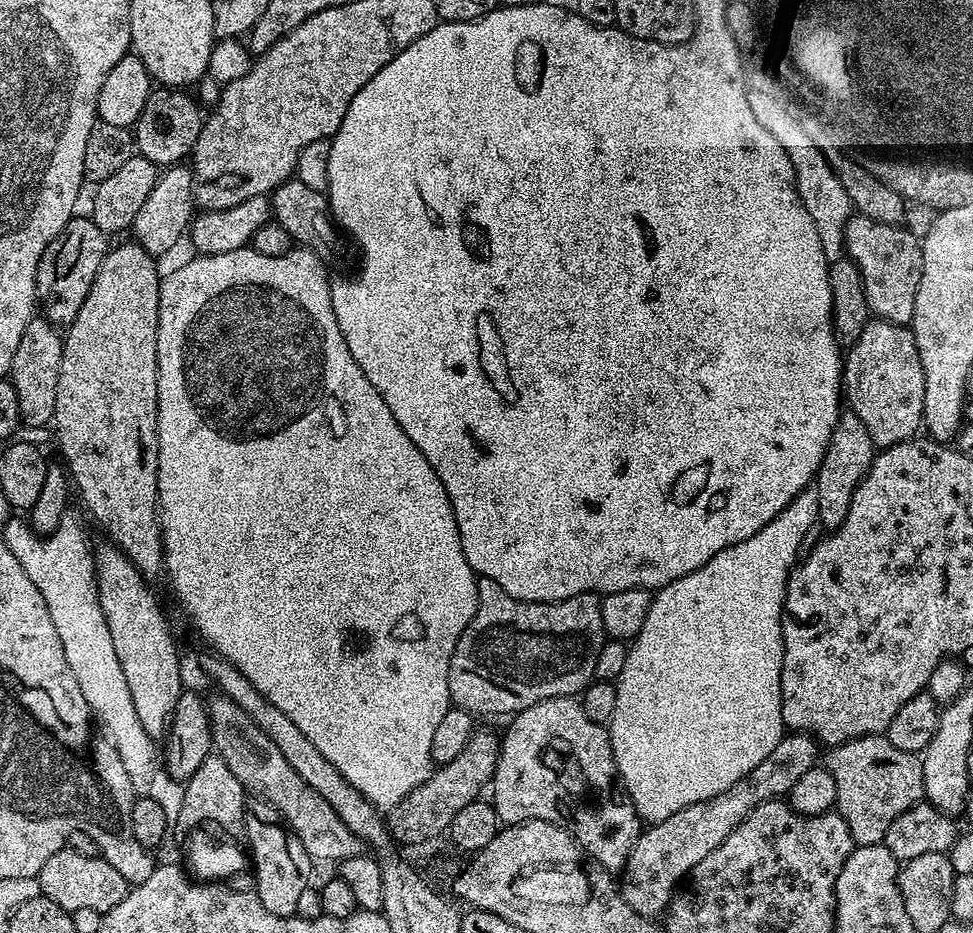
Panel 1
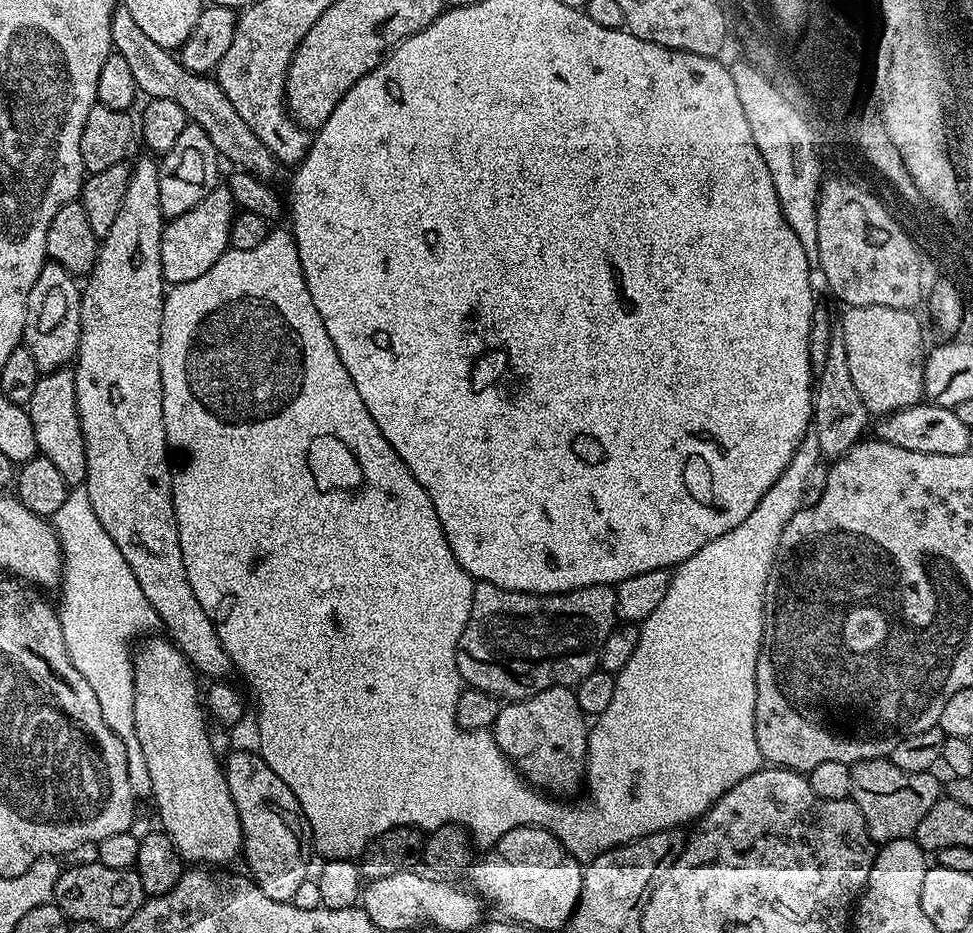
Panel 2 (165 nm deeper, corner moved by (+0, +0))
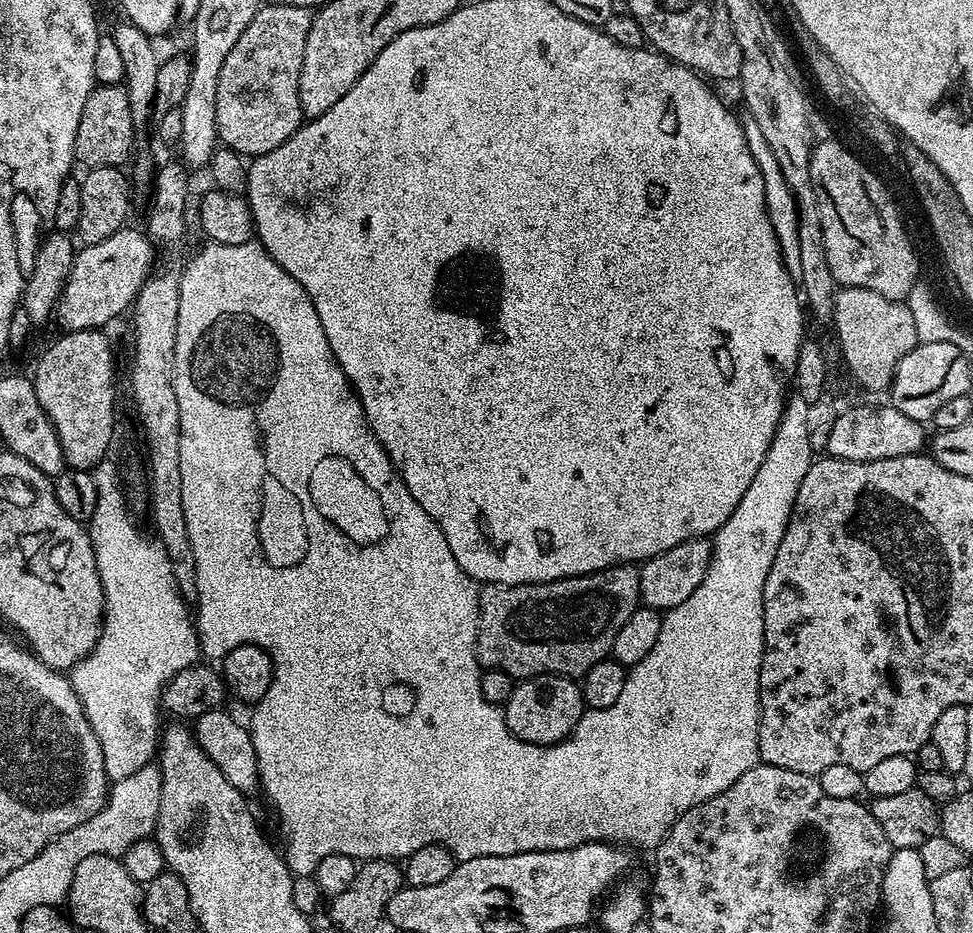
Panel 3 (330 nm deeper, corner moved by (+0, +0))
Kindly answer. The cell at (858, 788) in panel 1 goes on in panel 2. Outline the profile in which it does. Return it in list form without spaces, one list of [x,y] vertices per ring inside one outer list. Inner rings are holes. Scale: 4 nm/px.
[[[888,758],[860,760],[851,765],[851,770],[850,798],[858,806],[870,838],[880,846],[909,839],[918,822],[926,818],[930,806],[942,796],[941,781],[936,781],[932,772],[907,772],[894,766]]]

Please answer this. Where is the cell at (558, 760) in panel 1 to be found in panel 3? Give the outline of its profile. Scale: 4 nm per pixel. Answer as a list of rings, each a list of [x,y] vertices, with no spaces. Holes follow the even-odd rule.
[[[553,675],[531,676],[528,680],[519,681],[502,707],[508,729],[518,738],[531,744],[557,744],[560,740],[567,740],[569,734],[578,726],[578,722],[586,710],[579,683],[571,676]]]

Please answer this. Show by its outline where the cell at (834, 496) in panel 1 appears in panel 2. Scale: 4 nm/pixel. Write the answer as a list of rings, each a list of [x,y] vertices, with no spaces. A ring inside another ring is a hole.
[[[834,334],[826,353],[826,366],[815,373],[812,393],[811,427],[818,438],[821,457],[833,461],[849,452],[865,435],[864,427],[868,420],[870,424],[870,413],[866,406],[862,406],[862,398],[858,398],[858,390],[850,378],[850,366],[846,362],[846,342],[839,334]]]

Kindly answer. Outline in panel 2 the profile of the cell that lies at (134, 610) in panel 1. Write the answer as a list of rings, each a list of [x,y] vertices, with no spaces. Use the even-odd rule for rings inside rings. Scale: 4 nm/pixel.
[[[152,634],[144,638],[149,640],[139,641],[132,669],[135,692],[134,730],[138,734],[138,746],[142,746],[142,755],[146,757],[146,770],[150,770],[151,799],[156,800],[156,812],[160,815],[159,827],[172,839],[180,859],[189,865],[228,864],[235,856],[237,859],[241,855],[244,835],[236,803],[224,777],[221,757],[211,748],[208,737],[210,724],[202,703],[202,688],[200,692],[196,685],[198,673],[171,640],[156,635],[160,634]]]

